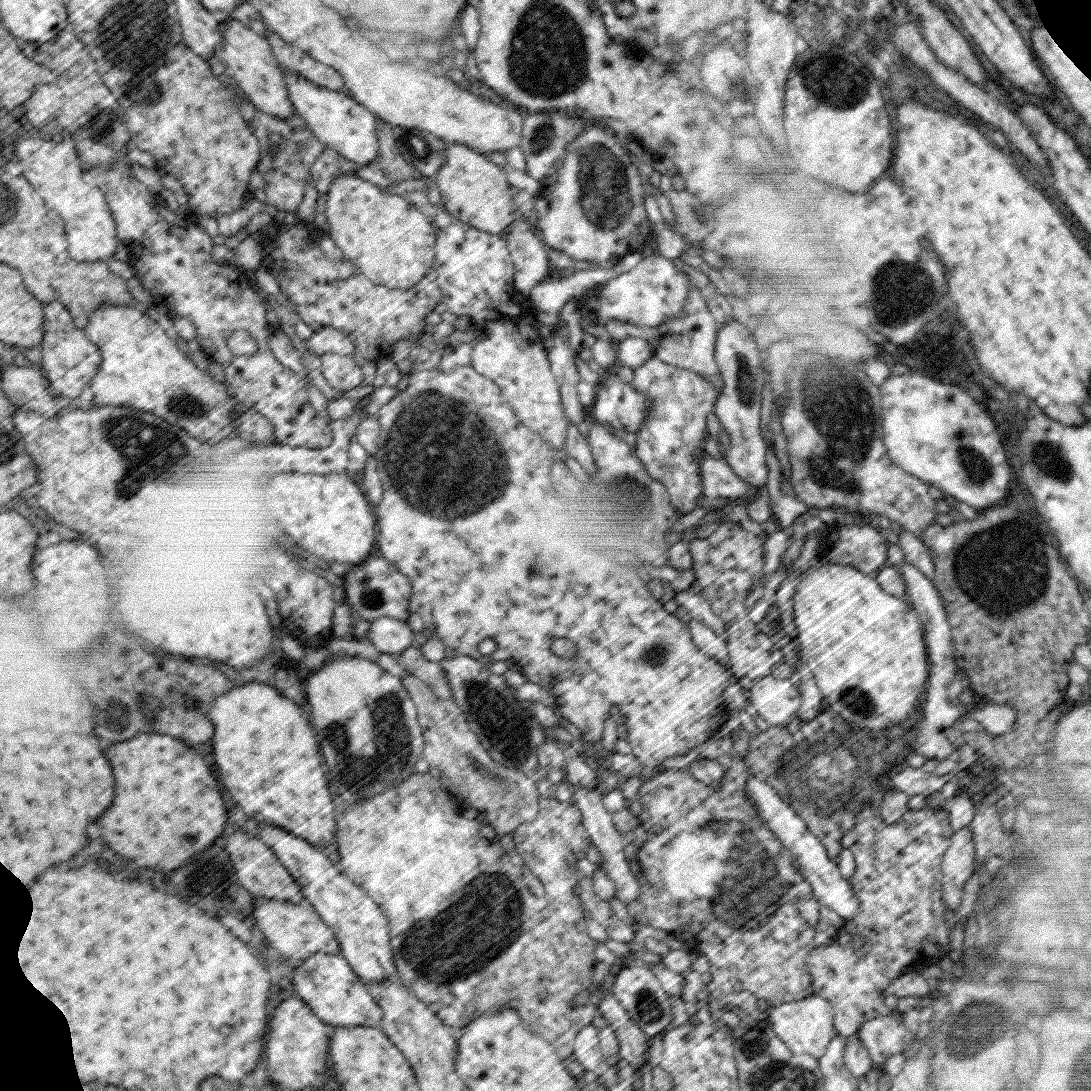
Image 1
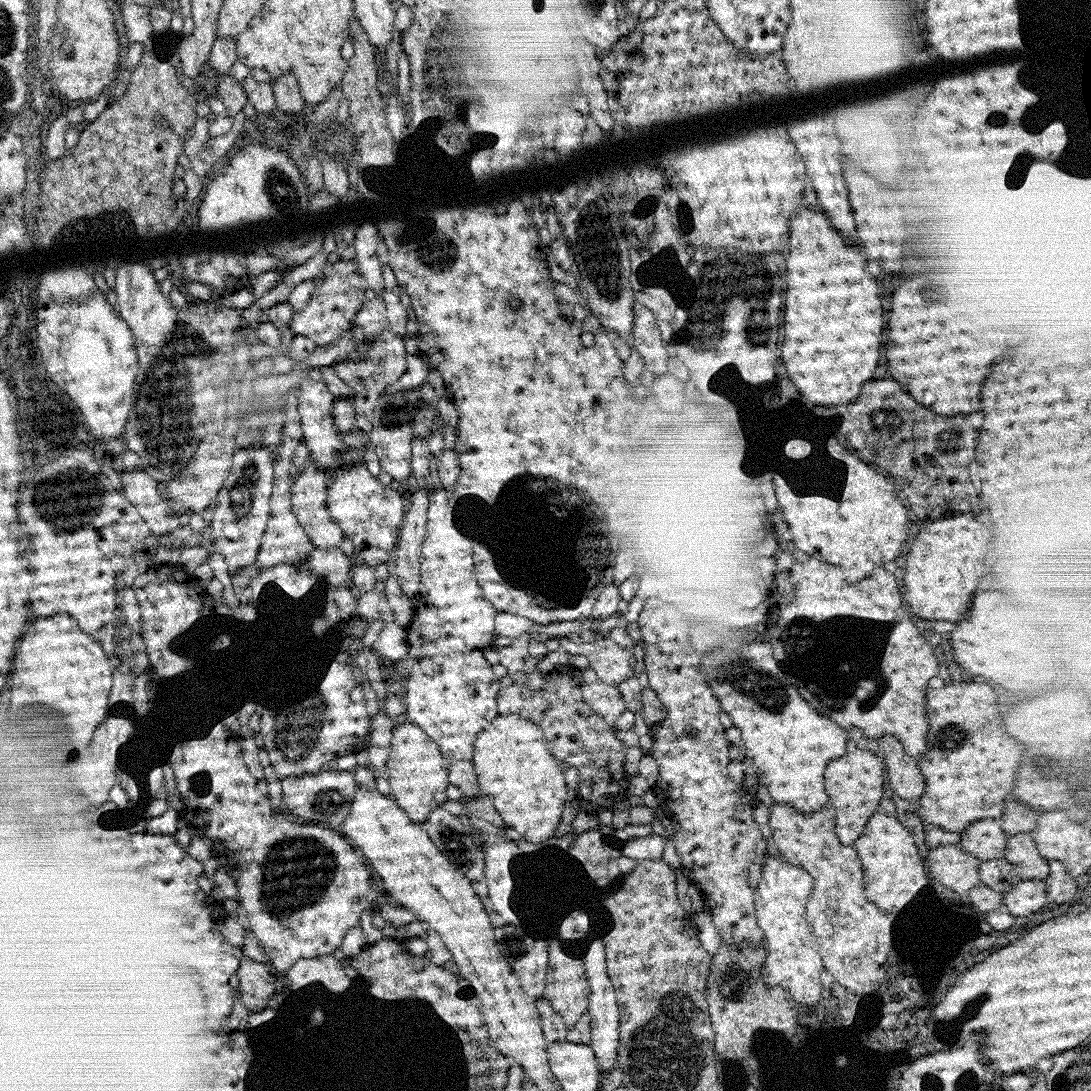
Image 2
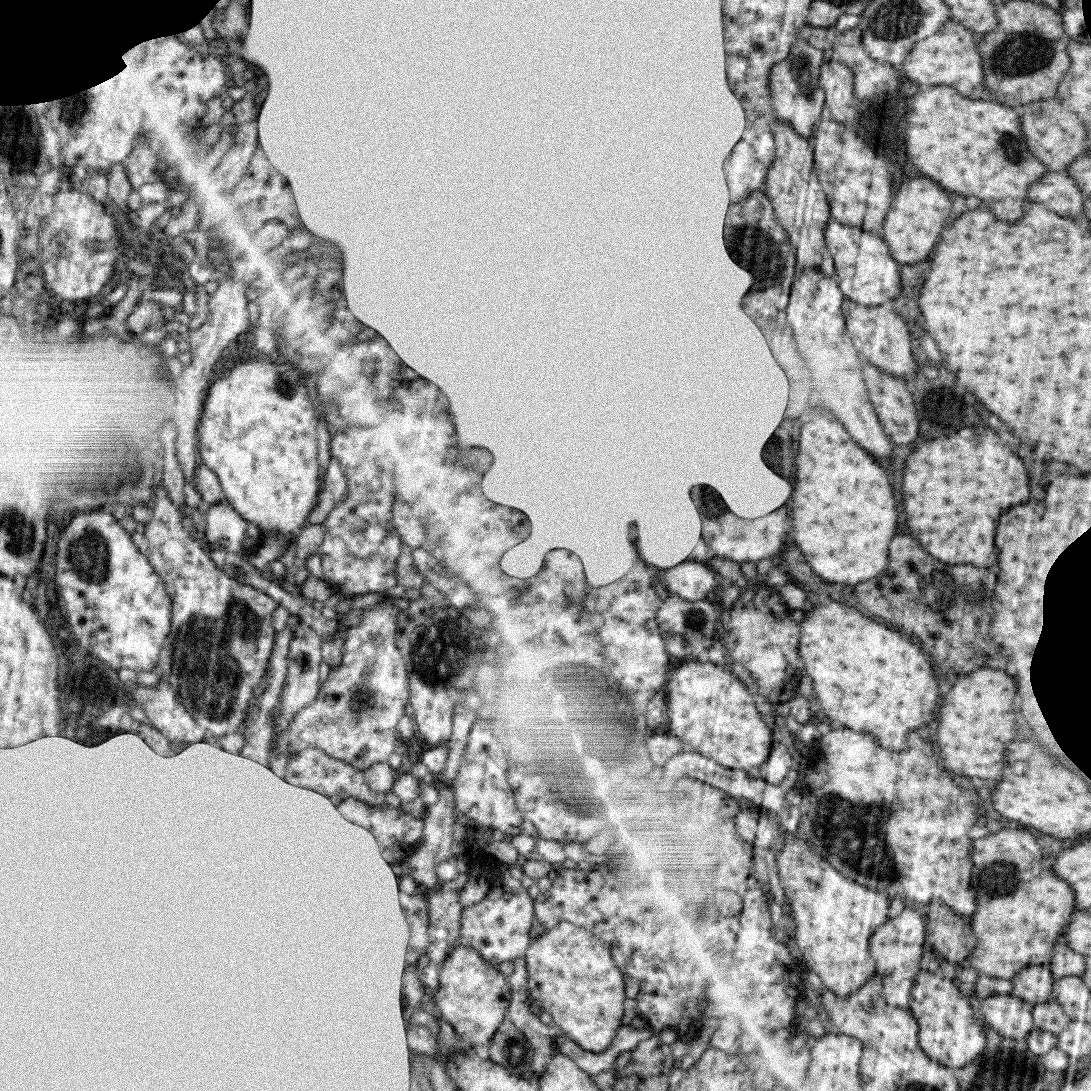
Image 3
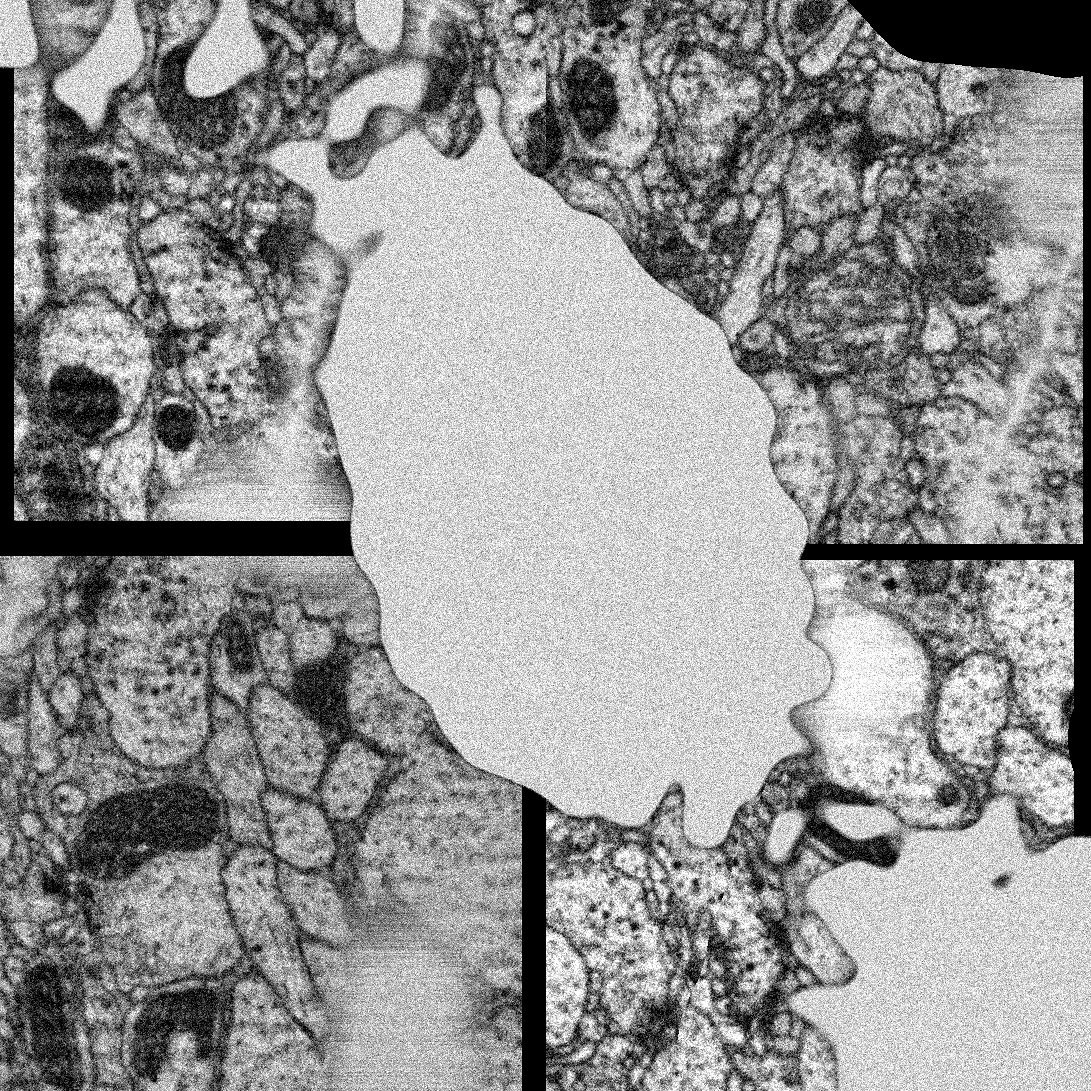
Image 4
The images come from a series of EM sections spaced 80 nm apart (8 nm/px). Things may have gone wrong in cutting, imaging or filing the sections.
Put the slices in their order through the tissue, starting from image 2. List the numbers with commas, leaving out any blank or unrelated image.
2, 1, 3, 4

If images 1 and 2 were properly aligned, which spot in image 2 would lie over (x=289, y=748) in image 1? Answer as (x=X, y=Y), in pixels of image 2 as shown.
(x=812, y=336)

